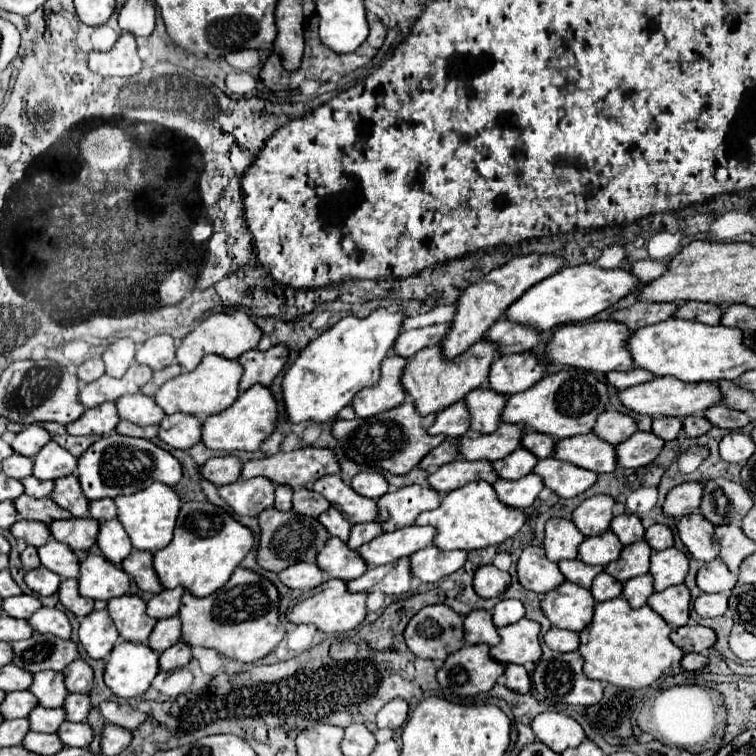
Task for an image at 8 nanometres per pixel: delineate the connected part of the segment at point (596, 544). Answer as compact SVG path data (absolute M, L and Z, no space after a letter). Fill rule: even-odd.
M609 529L601 535L589 537L579 545L579 559L589 563L589 565L609 565L611 561L615 561L621 553L623 545L621 541L615 537L615 533Z

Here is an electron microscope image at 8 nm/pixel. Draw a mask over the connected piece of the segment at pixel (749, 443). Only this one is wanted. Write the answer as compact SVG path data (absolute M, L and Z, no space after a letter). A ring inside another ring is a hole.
M731 431L731 433L727 433L727 435L719 441L721 459L725 459L725 461L729 461L729 463L747 461L753 451L755 451L753 439L751 439L749 435L739 433L739 431Z

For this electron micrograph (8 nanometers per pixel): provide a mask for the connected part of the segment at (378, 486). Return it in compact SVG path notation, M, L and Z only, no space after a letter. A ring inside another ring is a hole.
M363 471L359 475L353 477L351 481L351 487L359 493L359 495L367 495L371 499L379 499L383 493L387 493L389 489L389 483L387 479L377 473L377 471Z

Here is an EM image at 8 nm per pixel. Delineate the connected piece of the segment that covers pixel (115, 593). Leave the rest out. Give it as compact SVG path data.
M89 555L81 561L79 593L89 599L109 601L129 591L129 575L119 565L113 565L103 555Z

